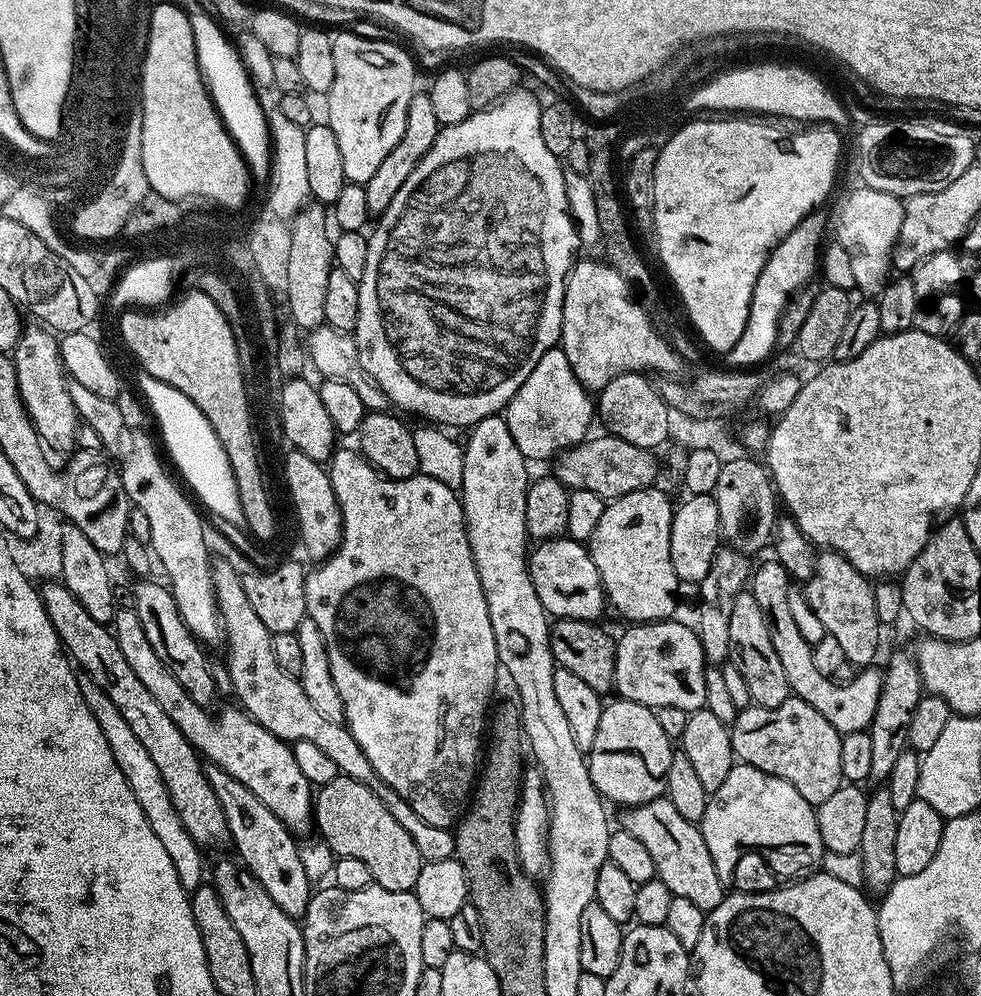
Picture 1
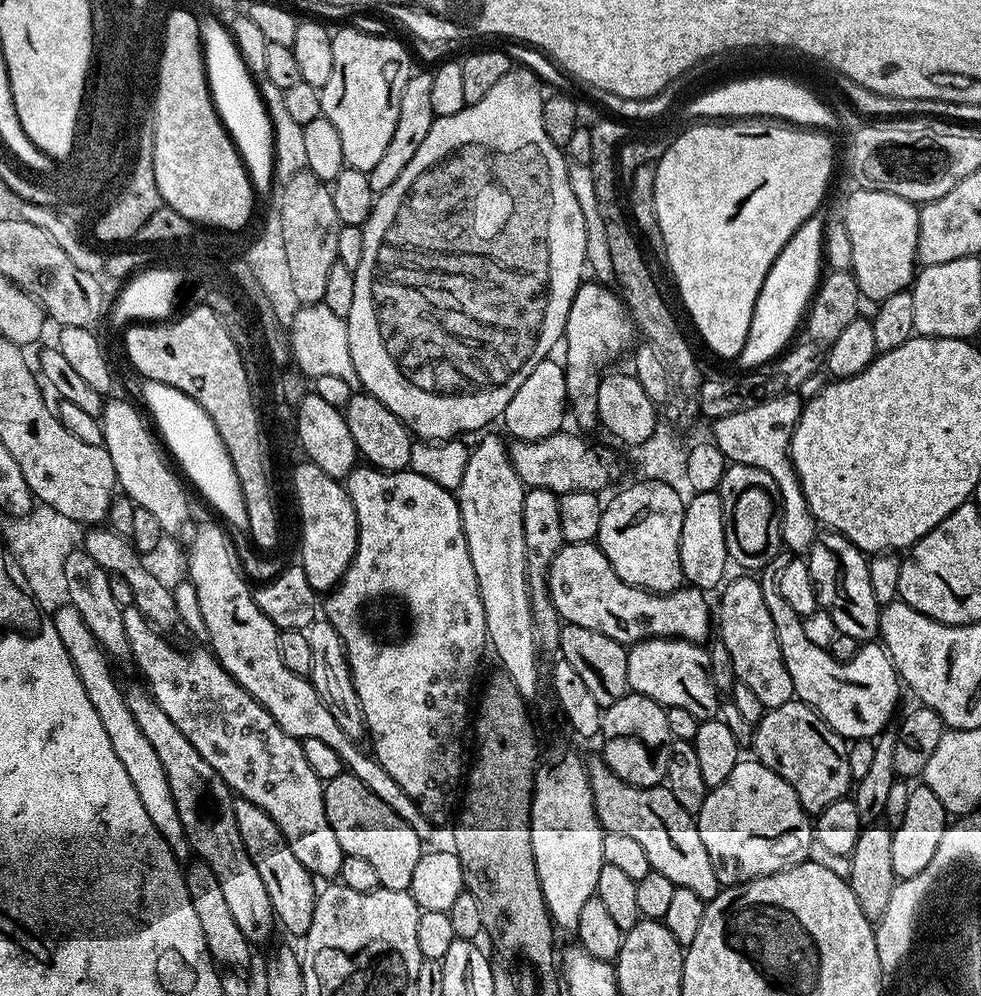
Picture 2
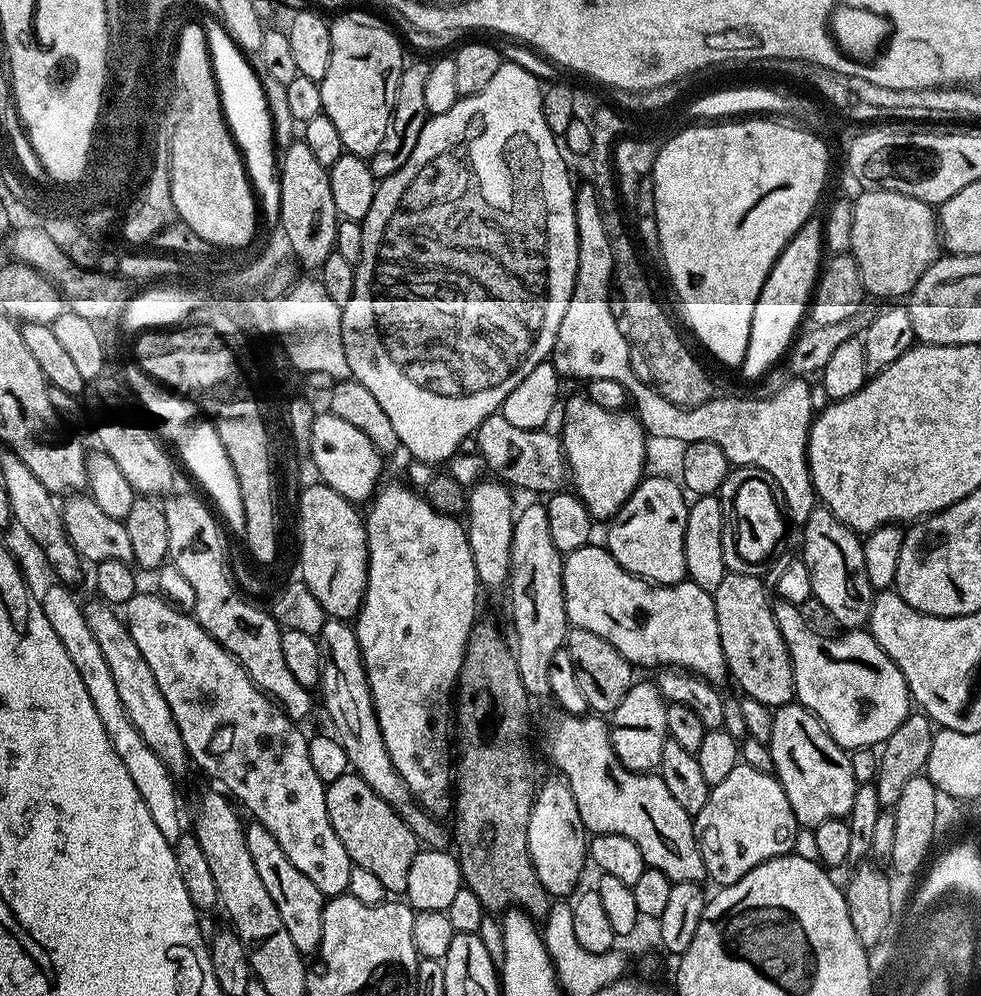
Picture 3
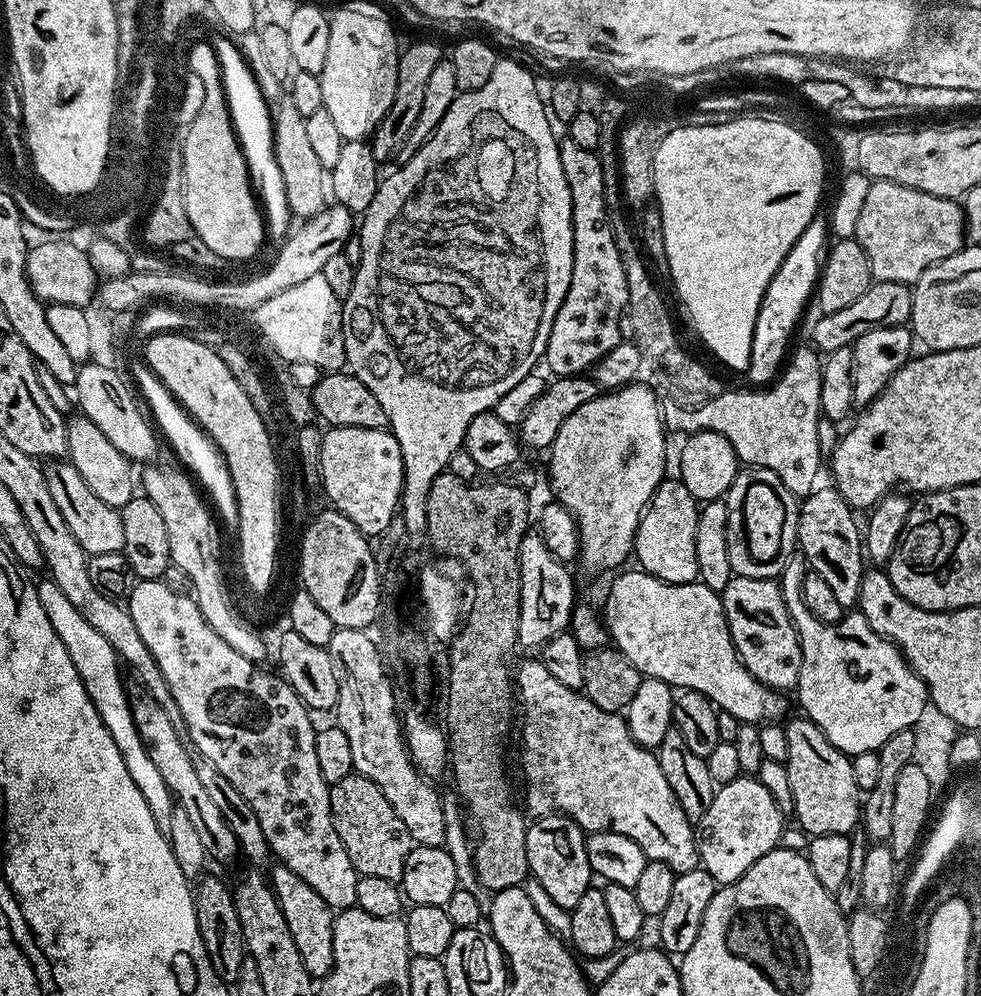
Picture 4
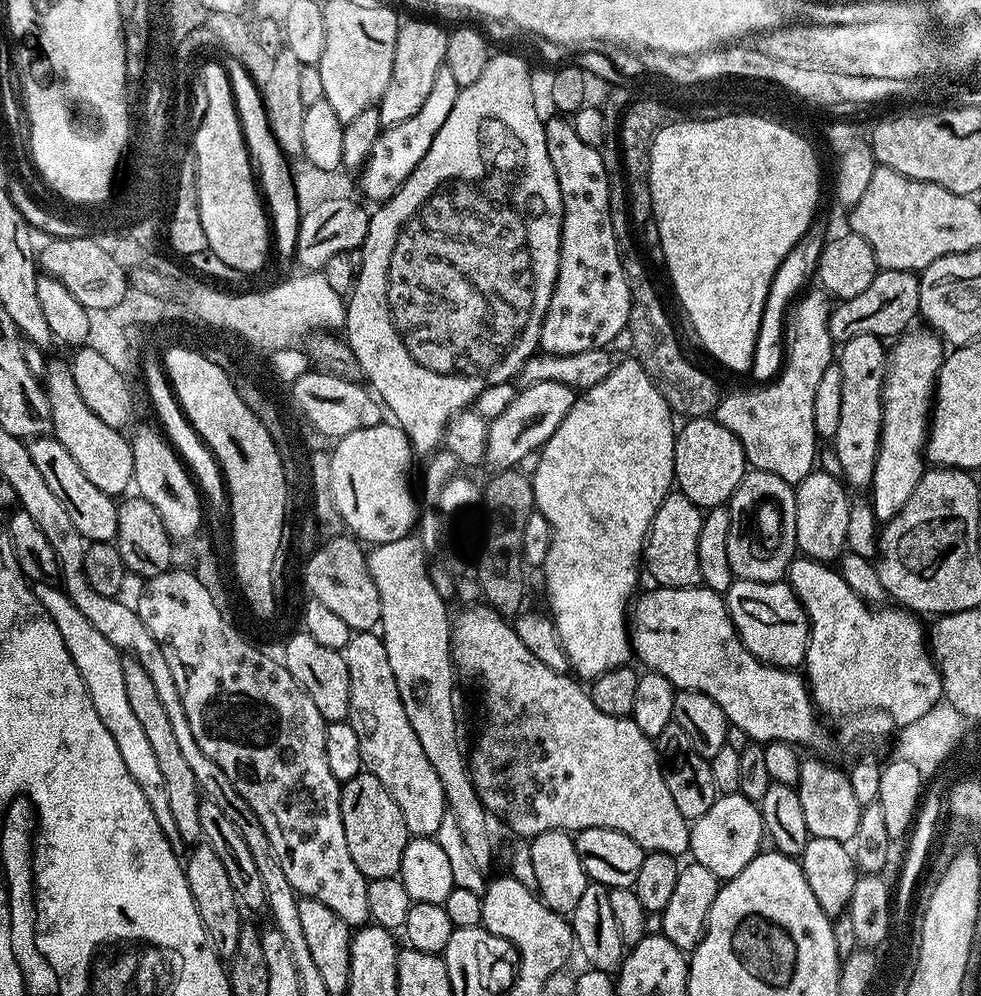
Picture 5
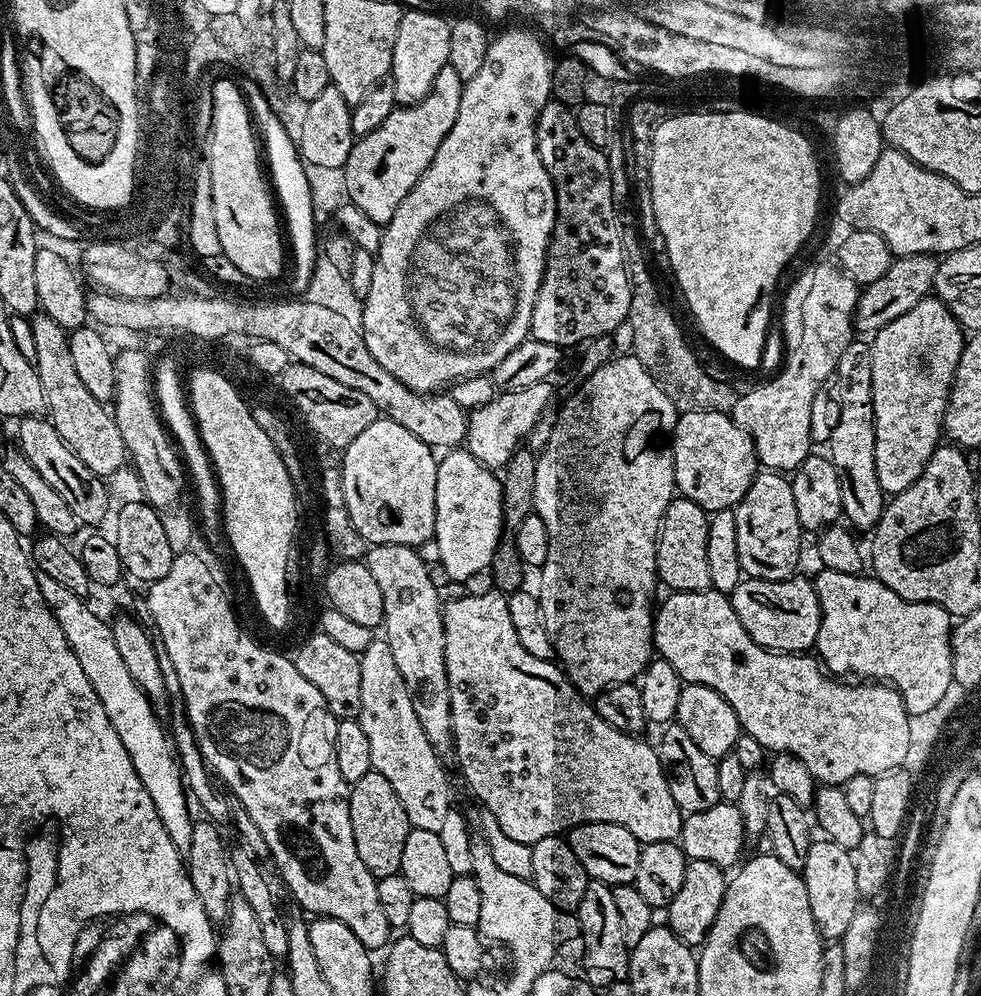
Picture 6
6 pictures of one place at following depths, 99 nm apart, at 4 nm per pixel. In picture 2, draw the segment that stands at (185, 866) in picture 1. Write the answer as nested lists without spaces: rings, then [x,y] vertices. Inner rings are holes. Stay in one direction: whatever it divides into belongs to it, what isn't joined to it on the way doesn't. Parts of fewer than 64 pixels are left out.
[[[62,605],[51,613],[50,619],[54,630],[58,630],[58,638],[62,638],[62,646],[66,646],[70,654],[70,662],[74,662],[74,670],[78,670],[78,678],[82,678],[82,686],[110,738],[110,746],[114,746],[114,754],[118,754],[126,775],[130,777],[130,782],[134,782],[134,790],[138,790],[138,799],[141,800],[146,814],[150,814],[150,822],[154,822],[158,834],[162,834],[177,860],[187,861],[190,847],[184,836],[181,819],[178,818],[178,810],[174,806],[174,794],[170,794],[166,770],[162,770],[162,762],[159,761],[158,754],[154,754],[154,746],[150,746],[146,734],[138,730],[138,722],[134,722],[134,714],[130,714],[130,706],[126,706],[124,691],[121,685],[116,685],[116,680],[112,677],[112,670],[108,666],[109,657],[94,638],[94,634],[90,634],[86,622],[82,622],[82,614],[78,614],[74,605]]]

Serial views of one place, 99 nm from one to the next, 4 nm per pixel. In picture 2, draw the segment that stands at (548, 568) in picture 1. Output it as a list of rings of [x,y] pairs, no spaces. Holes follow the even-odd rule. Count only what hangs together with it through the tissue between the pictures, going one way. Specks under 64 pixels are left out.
[[[595,542],[565,544],[554,554],[548,571],[548,593],[564,624],[598,630],[598,634],[606,634],[606,638],[614,638],[625,646],[667,637],[668,616],[676,616],[678,623],[685,624],[683,635],[688,638],[700,638],[696,636],[708,628],[708,604],[703,591],[684,586],[675,592],[661,594],[622,582]]]

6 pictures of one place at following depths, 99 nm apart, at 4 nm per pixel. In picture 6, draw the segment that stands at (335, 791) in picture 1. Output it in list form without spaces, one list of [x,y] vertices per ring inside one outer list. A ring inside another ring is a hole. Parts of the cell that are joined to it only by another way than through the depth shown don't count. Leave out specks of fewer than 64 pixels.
[[[373,770],[362,774],[362,778],[351,785],[348,793],[348,813],[354,846],[366,870],[370,870],[370,874],[377,878],[397,875],[402,862],[402,846],[406,846],[410,825],[398,794],[394,794],[394,786],[390,786],[381,772]]]

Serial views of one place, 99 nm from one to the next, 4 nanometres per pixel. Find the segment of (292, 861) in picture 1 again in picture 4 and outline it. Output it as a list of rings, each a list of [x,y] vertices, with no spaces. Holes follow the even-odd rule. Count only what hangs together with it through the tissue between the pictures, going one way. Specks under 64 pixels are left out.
[[[282,863],[275,865],[272,876],[270,875],[270,885],[281,906],[282,915],[286,918],[286,923],[290,930],[290,935],[294,938],[294,943],[298,946],[299,957],[306,970],[313,978],[323,978],[332,971],[334,966],[334,910],[318,894],[318,890],[313,890],[309,884],[302,882],[294,870],[290,870]]]

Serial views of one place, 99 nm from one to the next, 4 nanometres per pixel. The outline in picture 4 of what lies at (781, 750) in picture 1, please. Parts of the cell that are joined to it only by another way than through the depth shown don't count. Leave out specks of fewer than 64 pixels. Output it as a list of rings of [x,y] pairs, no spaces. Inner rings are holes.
[[[789,719],[786,724],[786,763],[795,823],[809,837],[822,834],[848,836],[861,823],[862,813],[862,793],[858,782],[854,782],[851,759],[829,742],[813,720],[799,719]]]

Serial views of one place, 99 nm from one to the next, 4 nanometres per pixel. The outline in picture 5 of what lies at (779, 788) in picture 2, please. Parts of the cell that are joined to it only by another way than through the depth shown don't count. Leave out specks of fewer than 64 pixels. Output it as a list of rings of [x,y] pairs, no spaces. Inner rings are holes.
[[[740,791],[730,792],[717,795],[714,806],[710,806],[706,814],[691,821],[688,852],[695,863],[706,866],[710,874],[714,874],[717,880],[723,882],[742,874],[748,863],[760,855],[760,843],[765,843],[765,840],[766,833],[759,803],[744,797]]]

